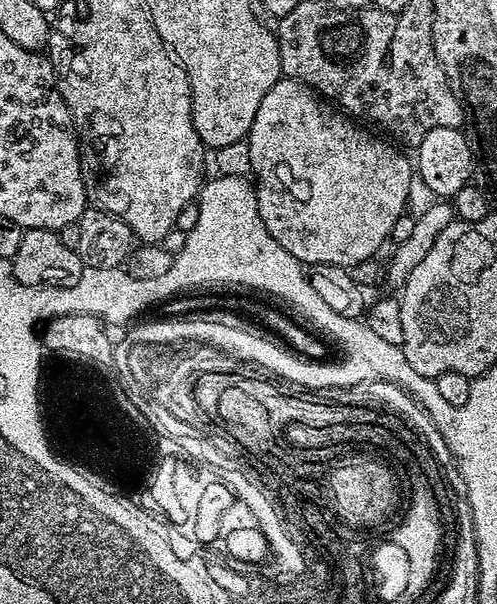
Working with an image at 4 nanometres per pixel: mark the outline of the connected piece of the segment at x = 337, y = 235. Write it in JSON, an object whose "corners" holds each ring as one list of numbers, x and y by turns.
{"corners":[[280,77,273,89,265,93,247,134,251,175,261,221,265,221,265,229,269,229,281,249,293,253,304,265,350,269,361,261,376,258,379,246,390,237,395,222,404,218,413,163,402,155,404,152,398,146,374,139,355,124,358,122,338,110,327,111,326,106,316,92,298,79]]}

